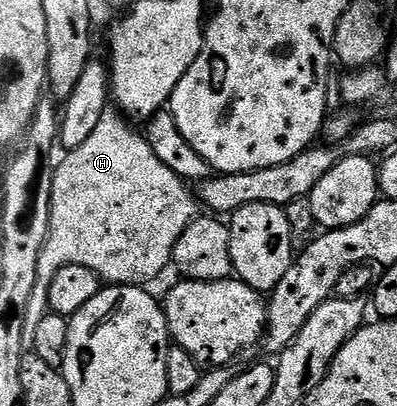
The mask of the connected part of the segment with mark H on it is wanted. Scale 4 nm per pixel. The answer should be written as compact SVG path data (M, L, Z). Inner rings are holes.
M109 109L97 121L97 129L77 149L64 154L63 164L54 168L51 175L51 216L49 233L37 261L37 279L33 293L29 293L29 305L25 309L21 345L24 352L33 352L33 340L41 317L49 314L47 306L47 287L53 285L53 277L65 265L85 265L93 269L100 280L107 285L147 285L166 267L173 263L175 246L185 233L188 225L200 214L201 207L184 180L173 173L149 149L146 138L139 135L126 123L118 110Z

